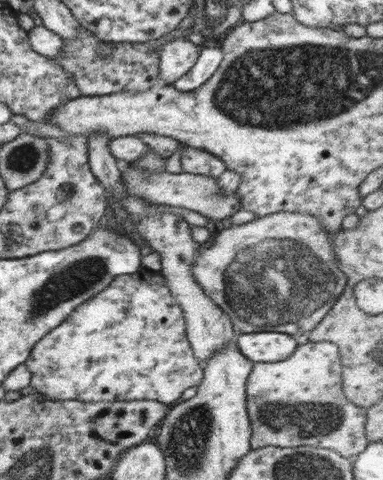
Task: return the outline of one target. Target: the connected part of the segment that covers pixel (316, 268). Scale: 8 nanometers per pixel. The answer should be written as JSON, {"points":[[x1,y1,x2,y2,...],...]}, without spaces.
{"points":[[277,212,221,230,213,245,202,249,191,271,195,283,229,317,238,334,273,331,298,336,315,329,346,287,346,276,337,267,329,233,318,217,308,213]]}

